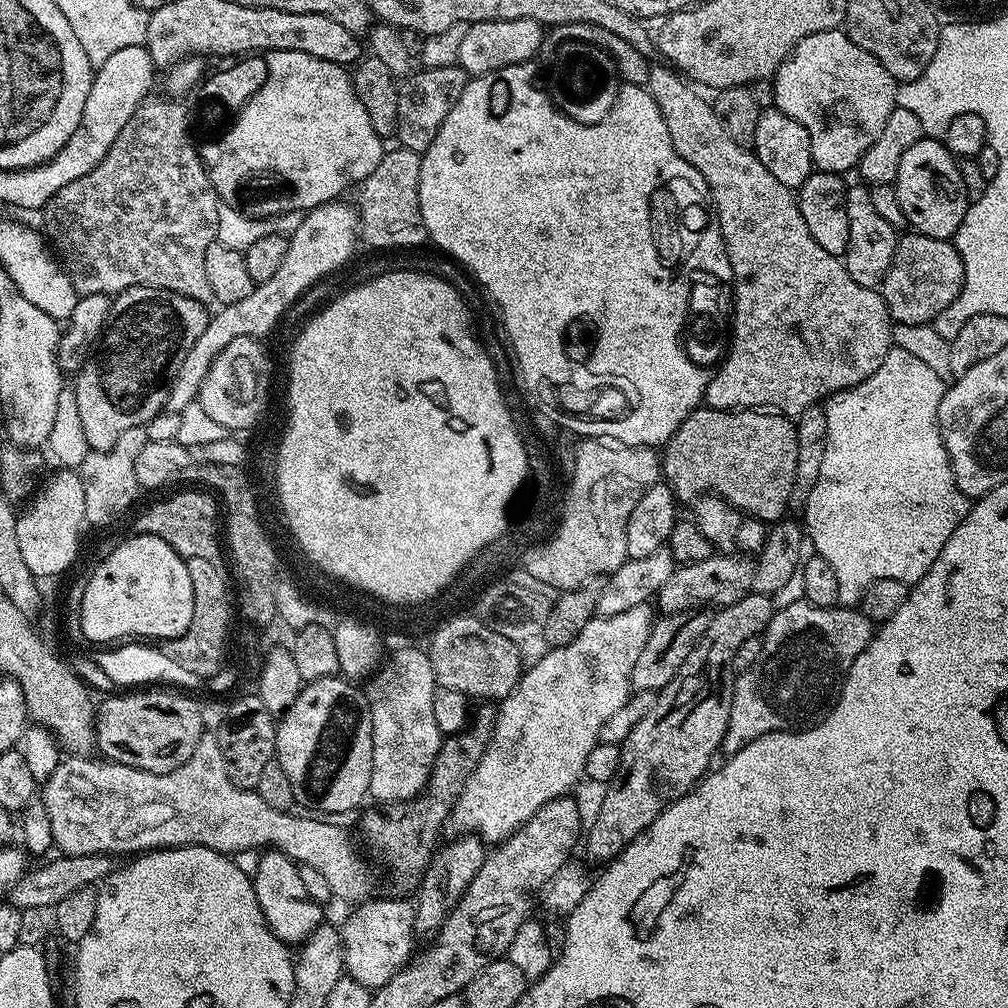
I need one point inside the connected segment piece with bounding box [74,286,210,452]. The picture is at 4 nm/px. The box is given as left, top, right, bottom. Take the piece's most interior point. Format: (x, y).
(148, 332)

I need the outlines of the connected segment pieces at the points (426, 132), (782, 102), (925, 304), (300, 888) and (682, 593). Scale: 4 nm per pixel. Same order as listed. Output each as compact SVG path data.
M459 63L437 68L421 67L403 77L398 84L398 126L395 139L399 147L423 153L438 138L438 130L442 130L442 122L446 122L446 114L454 110L454 102L462 98L462 90L466 90L469 74Z
M833 30L810 34L794 46L780 67L776 69L770 80L774 107L782 114L802 122L806 126L806 134L810 134L810 150L813 165L822 172L848 174L848 171L859 165L862 154L874 146L874 142L882 134L886 126L886 118L896 108L896 89L898 81L888 71L874 54L862 50L848 37L847 31Z
M919 234L911 235L901 235L896 241L894 262L890 262L888 273L884 275L882 295L888 312L896 324L931 325L936 316L942 314L942 310L946 310L960 296L964 285L964 267L962 266L962 258L952 240L939 240Z
M275 850L261 851L254 864L252 885L258 898L258 906L270 930L282 943L300 946L305 940L312 939L313 930L320 927L325 919L325 909L318 902L314 902L314 898L310 898L296 861Z
M713 554L705 561L681 563L654 600L660 603L659 611L664 614L690 612L712 604L725 608L746 598L752 591L755 569L756 561L748 554Z

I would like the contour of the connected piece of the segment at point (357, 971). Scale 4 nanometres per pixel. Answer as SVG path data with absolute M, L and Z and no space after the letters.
M369 898L353 907L340 928L344 943L344 970L362 986L381 988L394 974L413 959L414 908L404 900L376 900Z

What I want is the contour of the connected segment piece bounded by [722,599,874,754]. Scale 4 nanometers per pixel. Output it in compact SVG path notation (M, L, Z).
M800 599L794 602L792 606L786 606L785 609L775 609L772 614L772 621L770 621L768 627L762 633L762 650L760 651L760 656L754 662L754 666L750 666L744 672L739 673L732 684L730 722L726 726L726 734L724 735L724 743L722 745L723 751L731 754L742 750L742 746L754 742L754 738L762 738L762 734L770 734L771 732L794 732L803 729L805 726L820 723L822 717L836 707L836 698L840 695L840 687L844 685L846 674L850 670L850 666L854 666L854 658L858 658L858 654L862 654L862 650L866 650L866 646L872 641L873 631L873 621L866 619L859 610L852 606L823 608L822 606L814 606L805 599Z

